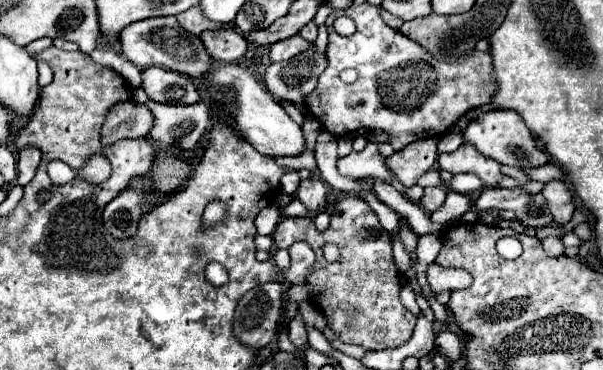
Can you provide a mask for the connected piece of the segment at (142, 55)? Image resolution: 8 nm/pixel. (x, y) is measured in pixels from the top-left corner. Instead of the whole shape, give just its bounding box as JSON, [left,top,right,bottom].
[120,17,212,77]

